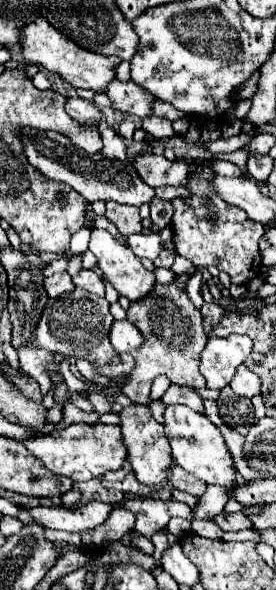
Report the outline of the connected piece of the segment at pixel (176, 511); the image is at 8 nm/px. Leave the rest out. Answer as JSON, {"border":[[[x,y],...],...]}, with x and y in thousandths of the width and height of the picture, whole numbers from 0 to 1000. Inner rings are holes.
{"border":[[[478,846],[449,847],[435,854],[446,861],[493,869],[493,900],[507,907],[551,907],[580,893],[601,893],[616,876],[681,880],[688,859],[645,849],[580,849],[580,846]]]}

